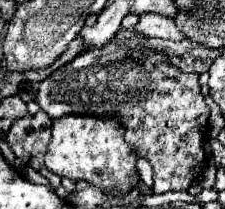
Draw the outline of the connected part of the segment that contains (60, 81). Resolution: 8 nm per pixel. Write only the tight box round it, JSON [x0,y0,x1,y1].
[34,29,208,193]

